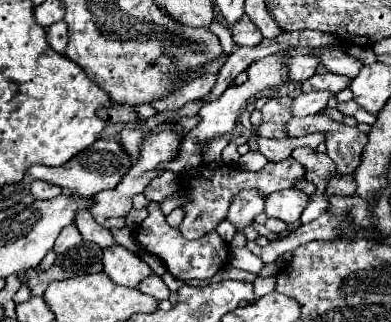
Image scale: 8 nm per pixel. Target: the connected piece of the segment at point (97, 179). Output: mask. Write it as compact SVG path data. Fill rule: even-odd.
M97 139L91 147L87 147L85 151L77 153L69 163L61 165L61 167L43 167L43 165L33 165L29 169L29 175L33 179L41 179L47 181L51 185L57 185L61 189L69 189L71 193L79 195L79 197L93 197L105 189L115 189L115 185L125 177L125 173L131 169L133 161L131 157L125 153L121 141L117 139Z

